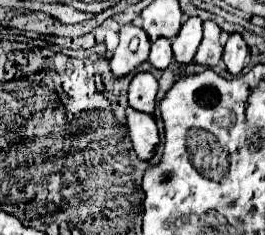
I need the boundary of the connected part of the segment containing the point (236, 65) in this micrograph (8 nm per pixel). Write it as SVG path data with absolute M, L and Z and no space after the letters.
M239 32L229 34L227 44L225 44L225 50L223 50L223 62L225 62L227 70L229 70L233 76L243 70L247 54L249 54L249 48L247 48L243 36L241 36Z

